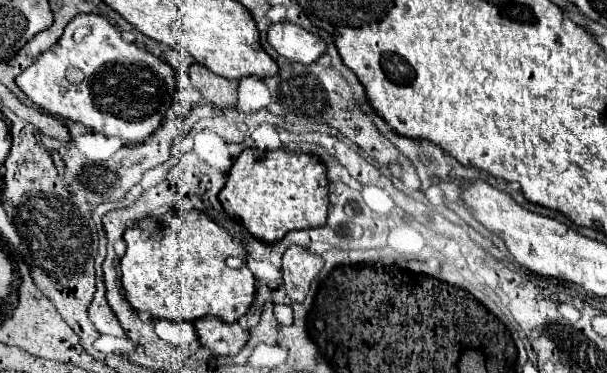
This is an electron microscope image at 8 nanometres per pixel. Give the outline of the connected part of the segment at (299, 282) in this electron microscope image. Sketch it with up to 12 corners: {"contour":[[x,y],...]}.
{"contour":[[291,245],[281,273],[291,301],[305,299],[323,269],[319,255]]}

